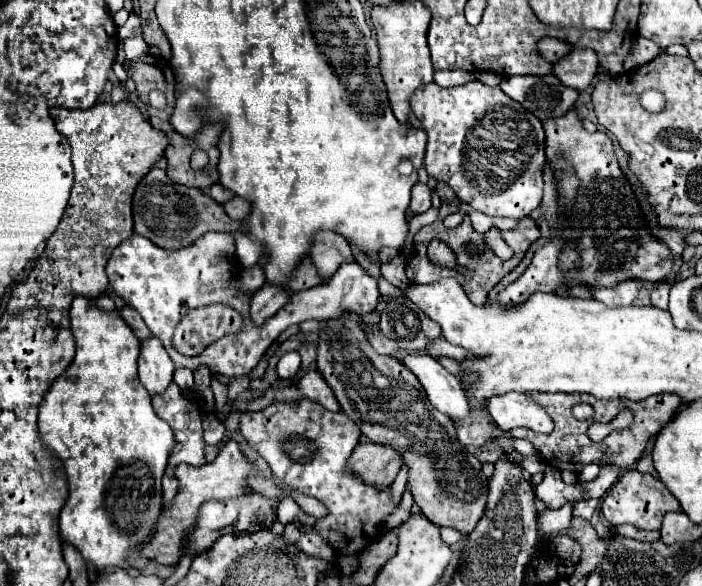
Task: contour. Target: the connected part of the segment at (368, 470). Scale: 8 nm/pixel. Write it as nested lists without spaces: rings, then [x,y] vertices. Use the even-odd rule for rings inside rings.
[[[365,443],[355,447],[347,467],[351,467],[363,483],[371,483],[373,487],[389,487],[401,469],[399,459],[399,453],[391,447]]]

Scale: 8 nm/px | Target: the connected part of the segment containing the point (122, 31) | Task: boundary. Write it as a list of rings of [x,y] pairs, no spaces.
[[[131,13],[128,20],[122,26],[117,27],[117,35],[120,39],[142,35],[140,18],[134,13]]]

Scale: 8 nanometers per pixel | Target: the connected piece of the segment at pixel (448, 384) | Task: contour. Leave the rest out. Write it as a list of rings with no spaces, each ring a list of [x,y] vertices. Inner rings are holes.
[[[409,351],[403,359],[399,359],[399,363],[407,365],[419,379],[429,403],[437,411],[449,415],[451,419],[465,419],[469,415],[469,403],[459,379],[445,371],[431,355],[415,355],[415,351]]]

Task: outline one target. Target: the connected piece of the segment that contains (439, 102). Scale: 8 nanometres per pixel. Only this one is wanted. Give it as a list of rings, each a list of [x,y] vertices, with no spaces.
[[[435,81],[425,83],[411,97],[411,109],[429,135],[425,153],[429,177],[447,183],[461,201],[489,217],[521,219],[539,207],[543,199],[543,165],[547,157],[543,125],[531,111],[519,107],[513,99],[507,99],[499,87],[489,87],[481,81],[469,81],[467,85],[451,89],[439,87]]]

